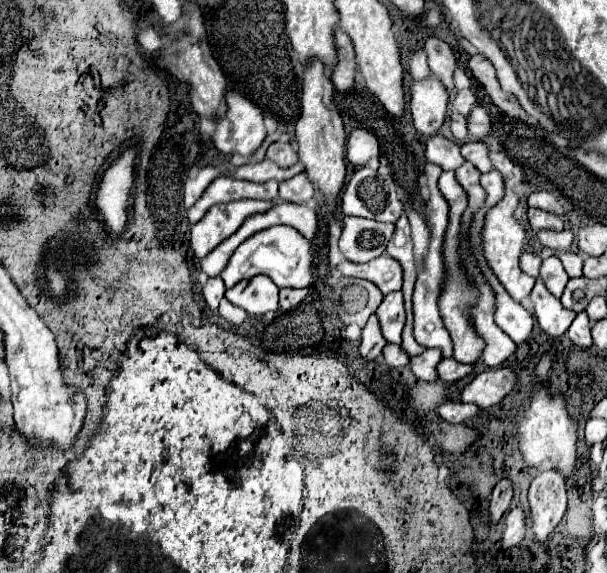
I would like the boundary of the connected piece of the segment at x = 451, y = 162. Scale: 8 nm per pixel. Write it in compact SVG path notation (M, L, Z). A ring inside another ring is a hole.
M434 136L426 142L426 160L438 164L442 170L456 170L464 164L460 156L460 146L444 136Z

